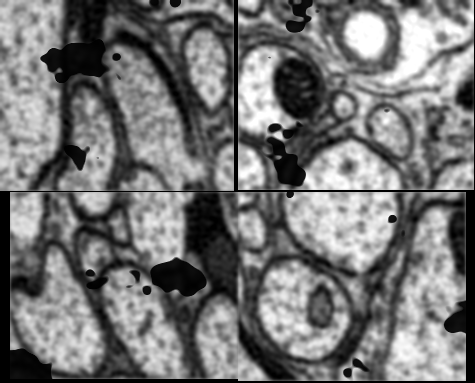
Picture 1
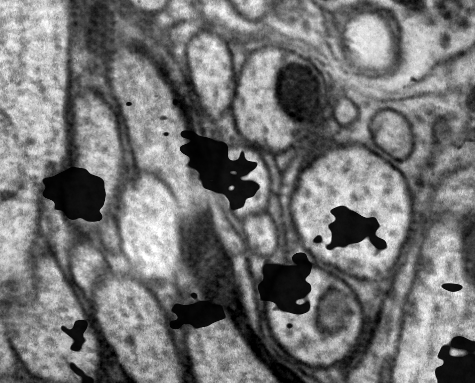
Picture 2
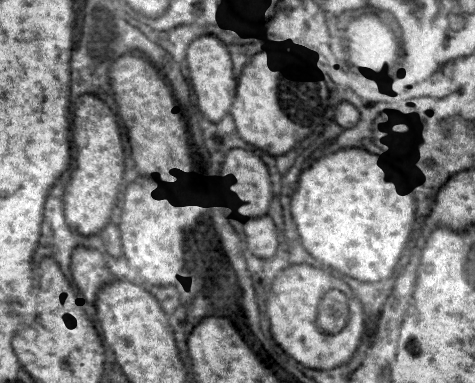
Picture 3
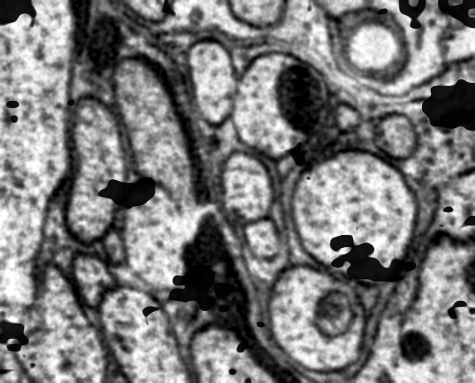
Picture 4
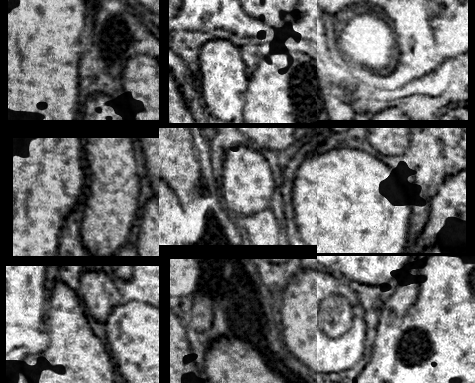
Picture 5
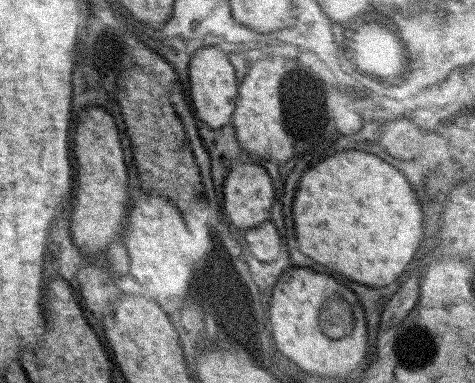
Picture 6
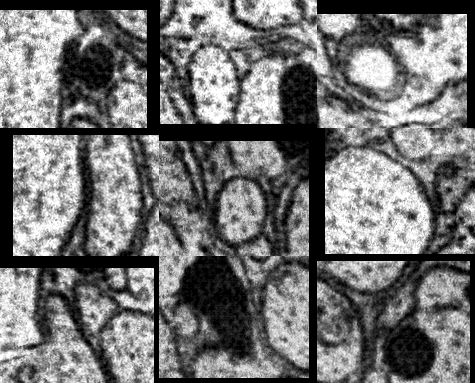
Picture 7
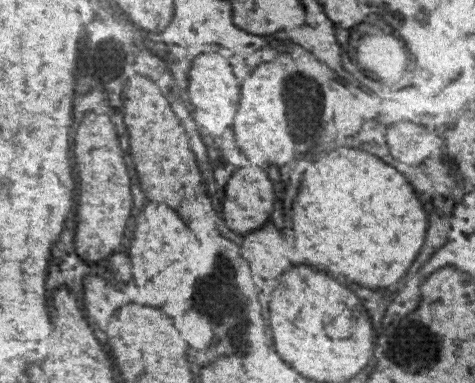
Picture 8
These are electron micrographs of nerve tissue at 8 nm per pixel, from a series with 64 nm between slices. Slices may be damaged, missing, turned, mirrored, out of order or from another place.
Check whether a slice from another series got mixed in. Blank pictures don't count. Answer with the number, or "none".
none

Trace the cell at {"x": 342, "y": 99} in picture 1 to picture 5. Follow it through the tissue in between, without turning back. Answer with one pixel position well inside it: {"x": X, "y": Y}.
{"x": 340, "y": 114}

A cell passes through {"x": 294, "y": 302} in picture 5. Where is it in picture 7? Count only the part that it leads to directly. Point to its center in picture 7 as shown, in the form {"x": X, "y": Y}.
{"x": 287, "y": 300}

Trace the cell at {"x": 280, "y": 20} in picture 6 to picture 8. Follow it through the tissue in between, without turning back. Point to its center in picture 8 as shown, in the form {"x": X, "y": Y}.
{"x": 266, "y": 5}

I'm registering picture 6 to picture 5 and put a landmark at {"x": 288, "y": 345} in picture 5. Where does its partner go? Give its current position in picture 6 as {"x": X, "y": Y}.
{"x": 277, "y": 342}

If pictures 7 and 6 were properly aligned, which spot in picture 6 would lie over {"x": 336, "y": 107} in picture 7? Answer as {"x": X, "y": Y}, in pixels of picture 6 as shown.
{"x": 344, "y": 94}

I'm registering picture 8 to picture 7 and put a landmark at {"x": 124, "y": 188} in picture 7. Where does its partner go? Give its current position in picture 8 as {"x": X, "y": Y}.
{"x": 112, "y": 181}

